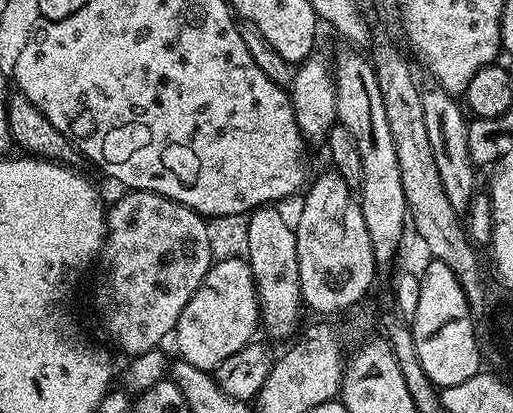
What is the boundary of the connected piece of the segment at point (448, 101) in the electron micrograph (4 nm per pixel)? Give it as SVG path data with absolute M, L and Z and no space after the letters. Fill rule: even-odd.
M430 84L430 87L422 90L420 104L424 104L424 128L428 128L428 144L432 144L432 156L436 172L440 172L444 196L448 196L448 204L452 204L454 210L465 212L470 206L470 201L471 206L475 201L474 173L476 173L475 164L468 152L467 115L459 99L437 84Z

